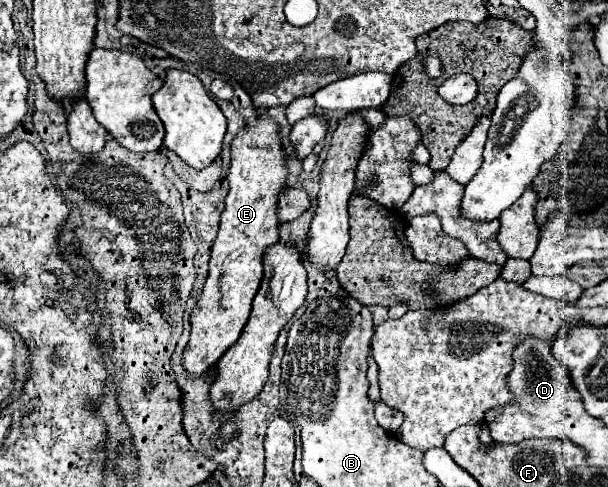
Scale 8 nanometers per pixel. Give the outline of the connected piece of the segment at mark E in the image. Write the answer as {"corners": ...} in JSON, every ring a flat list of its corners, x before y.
{"corners":[[260,115,256,117,254,125,240,129,232,141,232,165,228,169,230,191,226,197,226,209,222,211,220,231,212,245,210,273,204,283,204,291,190,315,190,341,182,353,184,369,190,375,210,371,224,351,236,343,250,317,250,305,264,275,264,253,268,247,280,241,280,221,276,209,278,197,286,189,286,179,288,167,280,141,280,127,272,117]]}

